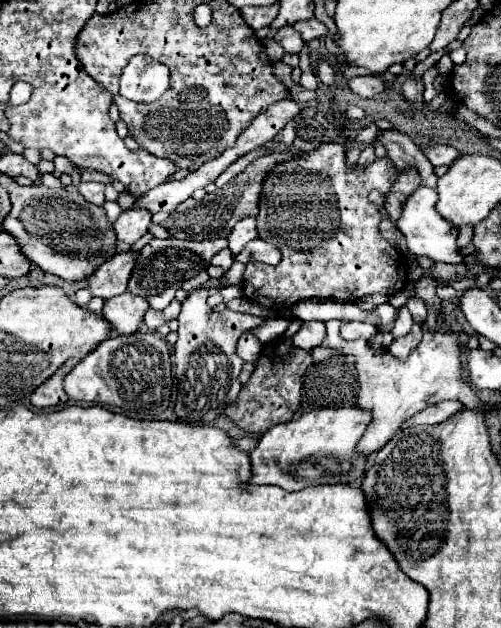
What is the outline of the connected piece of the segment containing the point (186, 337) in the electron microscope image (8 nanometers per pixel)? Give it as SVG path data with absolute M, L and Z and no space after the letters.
M205 288L189 292L177 318L179 340L175 344L173 360L179 394L175 402L175 414L187 424L211 424L225 412L225 406L237 398L241 390L237 376L243 368L243 360L235 354L237 338L265 322L265 318L231 312L227 308L211 308L207 298L209 292Z

